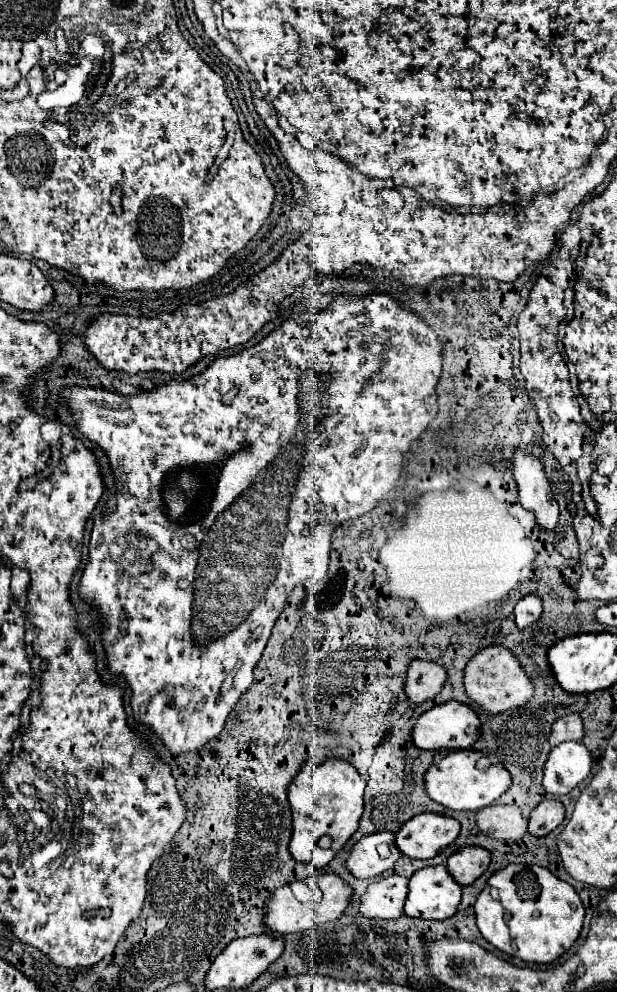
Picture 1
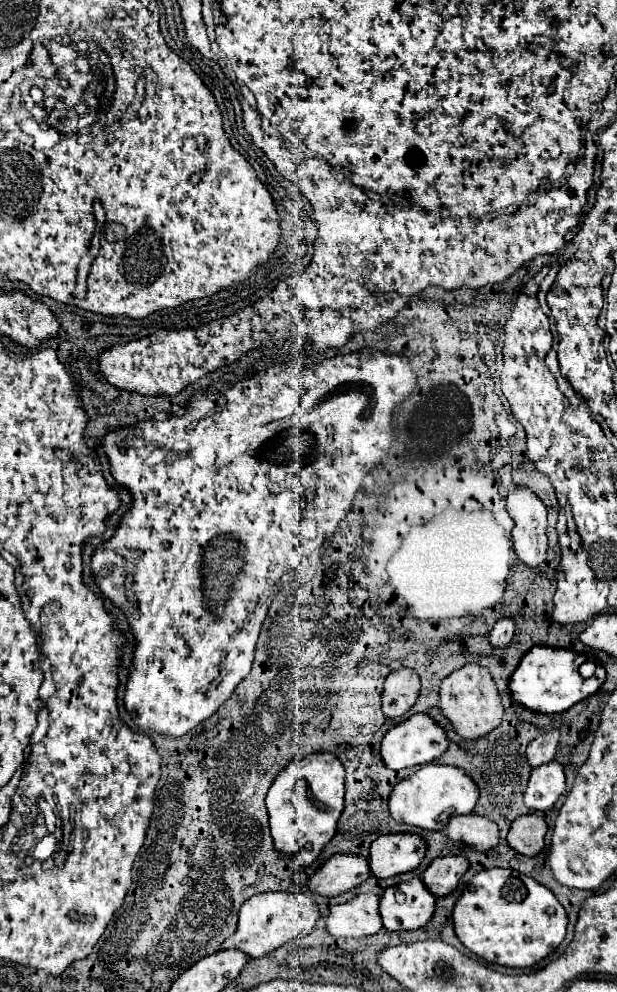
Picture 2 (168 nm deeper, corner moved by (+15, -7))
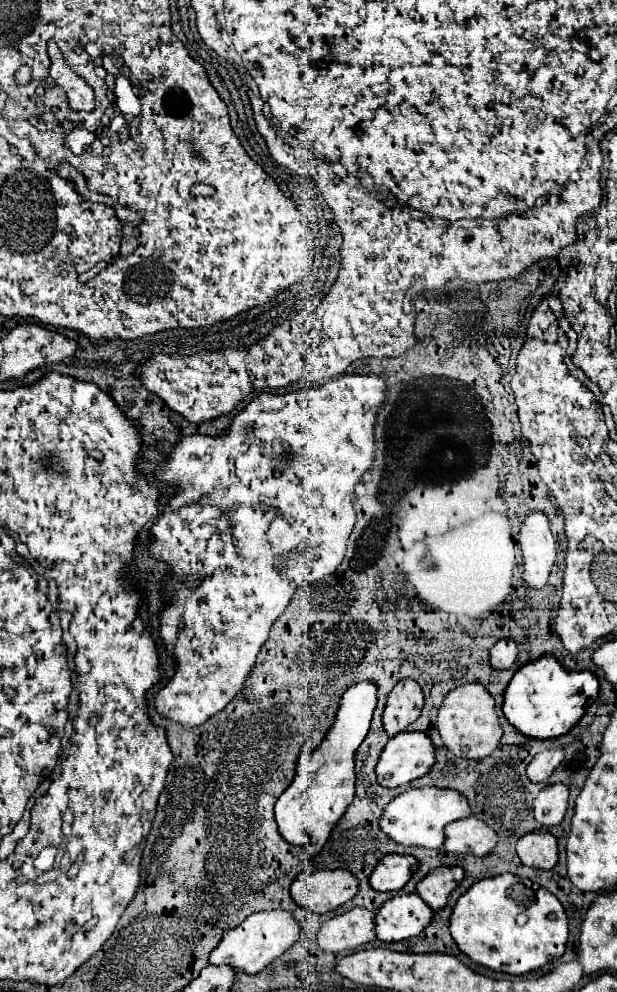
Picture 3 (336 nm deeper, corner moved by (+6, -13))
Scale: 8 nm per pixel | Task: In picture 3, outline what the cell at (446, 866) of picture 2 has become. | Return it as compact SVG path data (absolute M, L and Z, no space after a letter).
M436 867L416 887L416 893L434 909L442 909L450 893L464 881L466 871L462 867Z

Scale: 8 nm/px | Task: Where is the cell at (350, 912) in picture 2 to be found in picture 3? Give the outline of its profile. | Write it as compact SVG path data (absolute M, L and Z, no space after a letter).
M350 909L348 913L328 919L322 925L316 941L322 951L330 951L336 955L374 943L374 917L376 915L368 909Z

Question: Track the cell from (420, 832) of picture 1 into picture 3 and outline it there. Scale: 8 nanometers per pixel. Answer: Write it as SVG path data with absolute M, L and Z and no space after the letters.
M388 853L376 865L376 869L370 877L370 885L376 891L398 891L410 881L410 877L414 875L414 871L418 867L420 867L420 861L412 855Z

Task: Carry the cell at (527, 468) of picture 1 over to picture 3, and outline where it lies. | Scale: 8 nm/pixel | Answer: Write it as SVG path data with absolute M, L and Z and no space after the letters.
M544 511L528 513L518 541L524 555L524 581L534 589L542 589L556 561L556 541L550 531L548 515Z

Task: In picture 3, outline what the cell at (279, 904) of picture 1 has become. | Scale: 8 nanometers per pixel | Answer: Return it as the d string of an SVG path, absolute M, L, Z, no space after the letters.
M272 909L272 911L260 911L250 917L238 927L224 933L222 943L210 953L212 965L234 965L236 969L242 969L246 973L258 973L264 967L268 967L276 957L284 955L302 935L300 921L286 909Z

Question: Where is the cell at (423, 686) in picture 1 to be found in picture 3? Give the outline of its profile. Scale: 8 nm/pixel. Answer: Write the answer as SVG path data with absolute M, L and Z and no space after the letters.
M402 679L388 695L384 709L384 731L390 737L406 731L406 727L420 717L422 705L424 695L420 685L414 679Z

